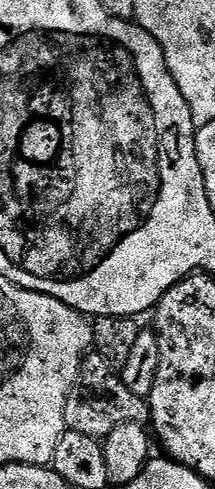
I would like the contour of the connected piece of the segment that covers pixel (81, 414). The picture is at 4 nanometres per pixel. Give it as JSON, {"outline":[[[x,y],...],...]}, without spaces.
{"outline":[[[89,352],[80,364],[80,380],[66,399],[65,430],[78,431],[82,435],[103,439],[119,425],[144,423],[149,417],[150,406],[147,400],[134,395],[134,391],[125,387],[123,376],[102,354]]]}

